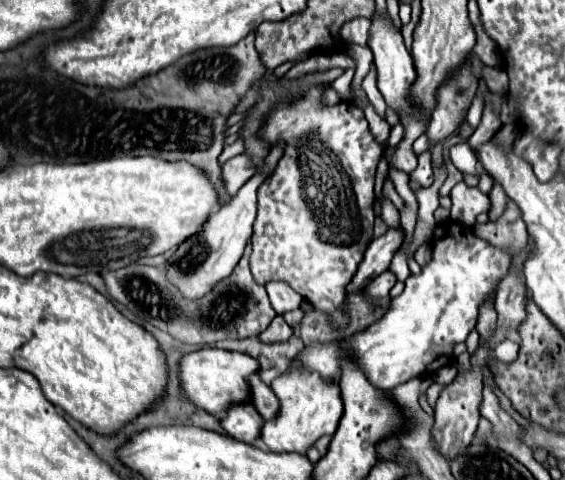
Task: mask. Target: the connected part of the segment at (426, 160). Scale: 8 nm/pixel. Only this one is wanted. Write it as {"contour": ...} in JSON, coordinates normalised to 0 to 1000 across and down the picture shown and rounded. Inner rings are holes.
{"contour":[[[761,313],[740,323],[740,346],[724,365],[726,373],[742,381],[747,390],[759,390],[766,381],[766,354],[763,344],[765,321]]]}

